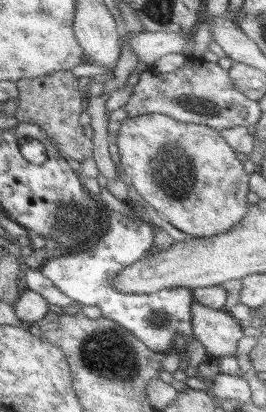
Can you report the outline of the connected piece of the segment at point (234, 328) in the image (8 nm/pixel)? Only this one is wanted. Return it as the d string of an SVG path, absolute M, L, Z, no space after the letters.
M195 300L195 305L193 307L193 327L194 327L194 337L198 340L200 344L205 346L205 349L210 353L210 355L220 358L229 356L235 356L238 353L238 345L240 341L244 339L244 327L239 319L236 319L231 312L227 312L224 309L217 310L198 300Z

